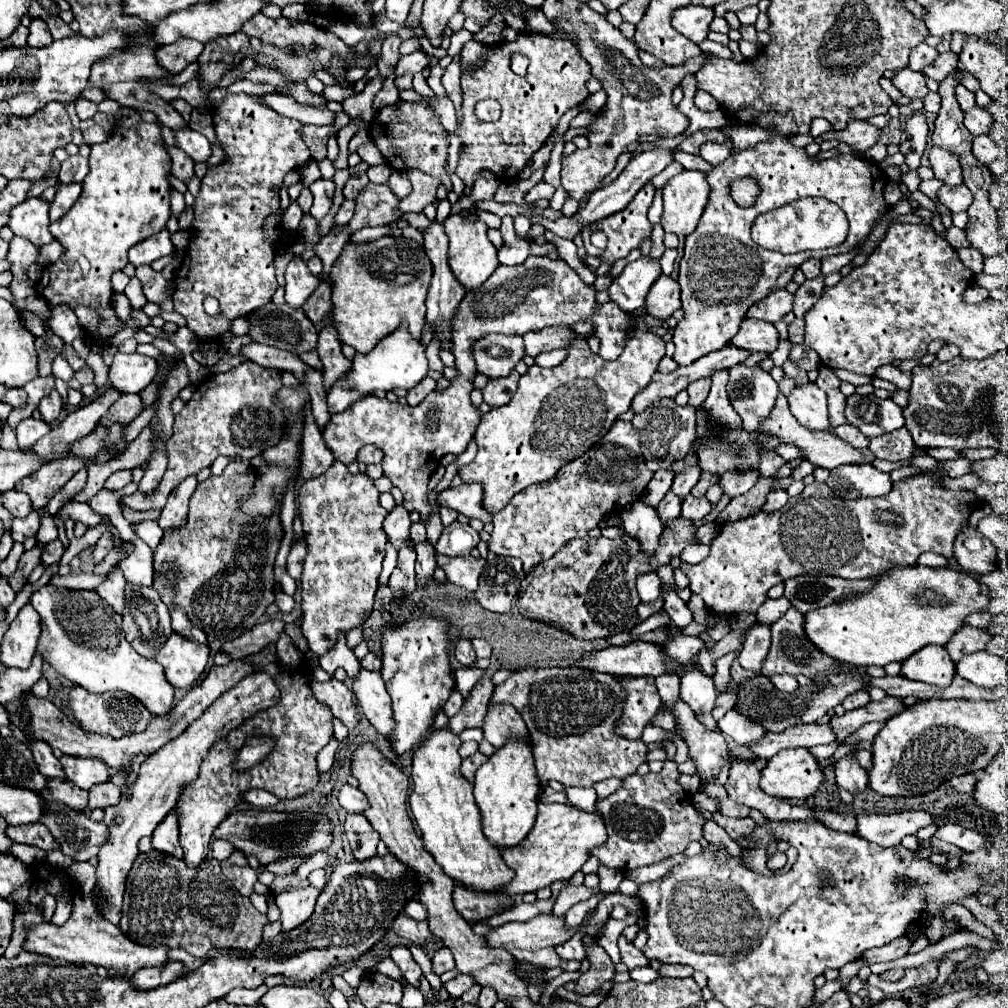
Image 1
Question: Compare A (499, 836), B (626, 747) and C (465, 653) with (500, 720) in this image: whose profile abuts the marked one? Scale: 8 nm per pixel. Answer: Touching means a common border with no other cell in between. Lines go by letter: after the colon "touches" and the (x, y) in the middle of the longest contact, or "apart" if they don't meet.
A: touches (509, 738)
B: touches (516, 711)
C: apart

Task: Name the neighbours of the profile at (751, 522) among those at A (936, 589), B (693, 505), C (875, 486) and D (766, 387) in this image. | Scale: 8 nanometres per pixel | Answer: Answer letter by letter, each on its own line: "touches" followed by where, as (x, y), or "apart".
A: touches (894, 566)
B: apart
C: touches (857, 497)
D: apart

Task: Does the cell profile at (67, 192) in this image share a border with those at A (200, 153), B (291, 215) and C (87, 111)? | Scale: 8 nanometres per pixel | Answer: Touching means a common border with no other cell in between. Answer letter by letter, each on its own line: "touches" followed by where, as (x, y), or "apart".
A: apart
B: apart
C: apart

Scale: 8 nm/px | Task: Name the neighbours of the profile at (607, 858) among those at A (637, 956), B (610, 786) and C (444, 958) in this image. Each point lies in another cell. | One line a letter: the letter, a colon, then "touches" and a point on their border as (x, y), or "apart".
A: apart
B: touches (612, 792)
C: apart

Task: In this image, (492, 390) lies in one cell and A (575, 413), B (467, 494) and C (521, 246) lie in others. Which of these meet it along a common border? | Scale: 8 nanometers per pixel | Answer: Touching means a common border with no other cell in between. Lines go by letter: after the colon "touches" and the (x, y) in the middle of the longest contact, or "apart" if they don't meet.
A: touches (512, 395)
B: apart
C: apart

